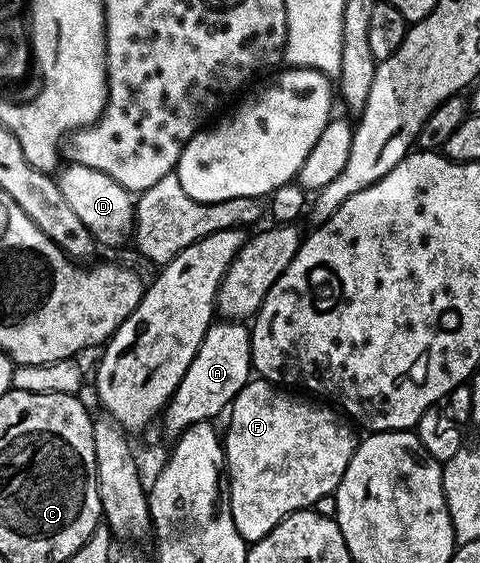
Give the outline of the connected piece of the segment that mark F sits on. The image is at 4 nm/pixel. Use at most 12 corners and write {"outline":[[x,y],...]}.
{"outline":[[250,379],[223,429],[247,543],[316,506],[359,444],[332,408]]}

